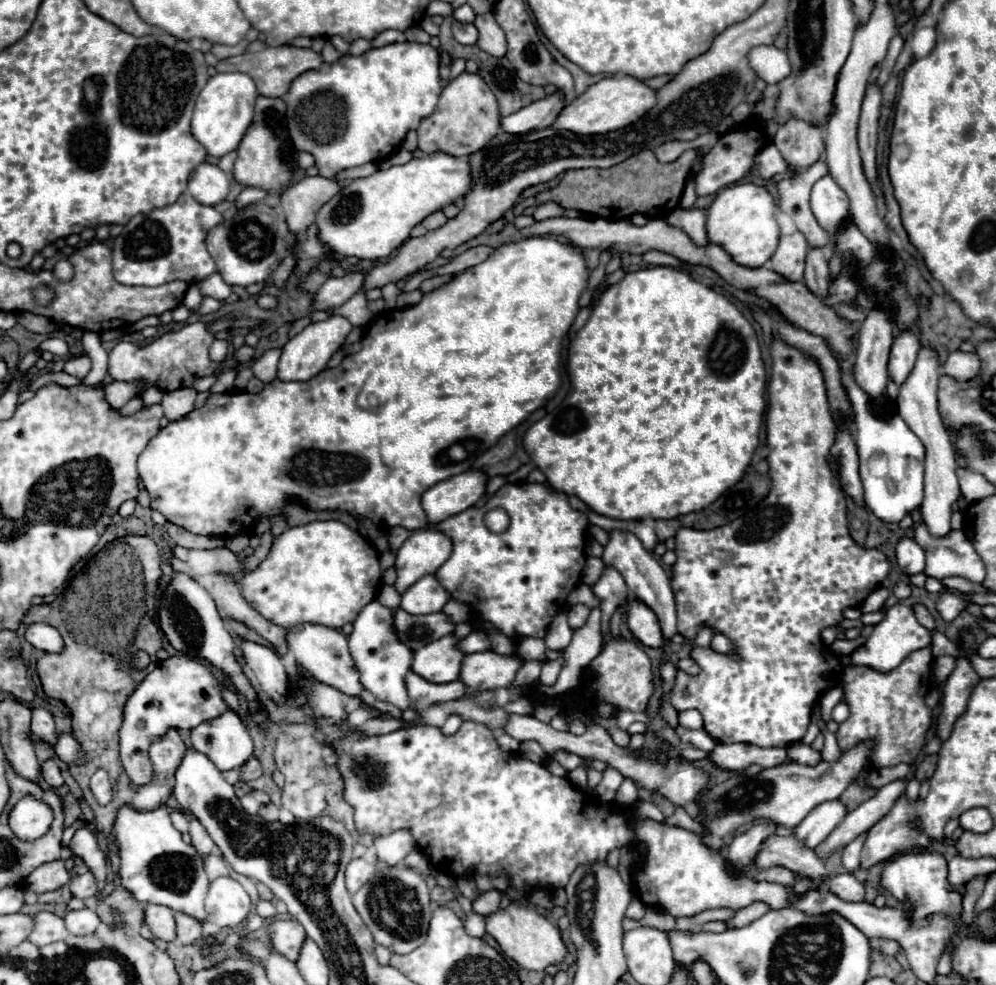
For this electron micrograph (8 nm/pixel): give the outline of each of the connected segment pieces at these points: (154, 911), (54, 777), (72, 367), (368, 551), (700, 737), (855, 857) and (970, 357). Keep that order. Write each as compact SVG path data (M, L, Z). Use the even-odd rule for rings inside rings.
M145 904L145 924L157 938L165 942L173 942L177 938L175 918L173 918L171 908L157 906L157 904Z
M47 760L47 762L41 764L41 776L43 776L45 782L47 782L49 786L53 786L53 788L59 788L59 786L65 784L59 766L57 766L53 760Z
M89 356L69 358L69 360L65 362L65 366L63 366L63 372L71 374L71 376L75 376L75 378L79 378L79 380L83 380L89 370L91 370L91 360L89 360Z
M315 520L307 526L287 528L279 538L275 538L267 558L259 564L257 570L247 572L241 578L239 586L245 600L253 604L261 616L265 616L277 626L287 628L287 626L313 622L313 624L323 624L329 628L341 628L353 622L357 614L363 610L363 606L375 598L379 582L381 582L379 554L375 548L369 546L365 538L361 538L357 532L349 530L341 522Z
M677 726L677 734L683 738L683 742L701 748L705 752L711 752L715 748L715 740L705 730L687 730L683 726Z
M865 834L857 836L851 844L845 846L845 850L843 850L843 866L845 866L845 868L853 870L853 868L859 866L859 852L861 852L863 840L865 840Z
M955 350L949 354L947 362L943 364L943 372L955 380L971 380L973 376L977 376L979 372L979 358L975 352L961 352L961 350Z

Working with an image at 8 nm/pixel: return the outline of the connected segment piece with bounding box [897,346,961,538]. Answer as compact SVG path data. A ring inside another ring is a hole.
M923 346L919 350L917 362L905 384L901 384L899 396L897 396L897 410L899 416L907 422L907 426L919 436L919 440L925 446L925 500L921 504L921 516L923 522L933 538L945 538L951 532L951 506L957 502L961 490L957 480L957 462L955 452L949 440L949 434L941 422L941 416L937 412L937 380L939 380L939 356L933 348Z

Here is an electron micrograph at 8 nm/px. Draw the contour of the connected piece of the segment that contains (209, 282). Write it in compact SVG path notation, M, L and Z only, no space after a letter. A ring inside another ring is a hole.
M217 272L207 276L207 278L203 278L203 280L199 280L197 286L199 286L203 296L211 296L215 300L225 300L231 294L231 286L225 284L223 278Z

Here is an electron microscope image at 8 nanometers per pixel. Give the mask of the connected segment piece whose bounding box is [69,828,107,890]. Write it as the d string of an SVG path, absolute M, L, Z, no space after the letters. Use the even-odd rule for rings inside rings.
M81 828L75 832L69 848L73 850L75 856L79 856L87 866L89 870L95 874L97 878L97 884L99 884L99 890L105 888L105 876L107 876L107 858L105 858L105 852L101 852L99 844L97 844L97 836L95 832L91 832L89 828Z

